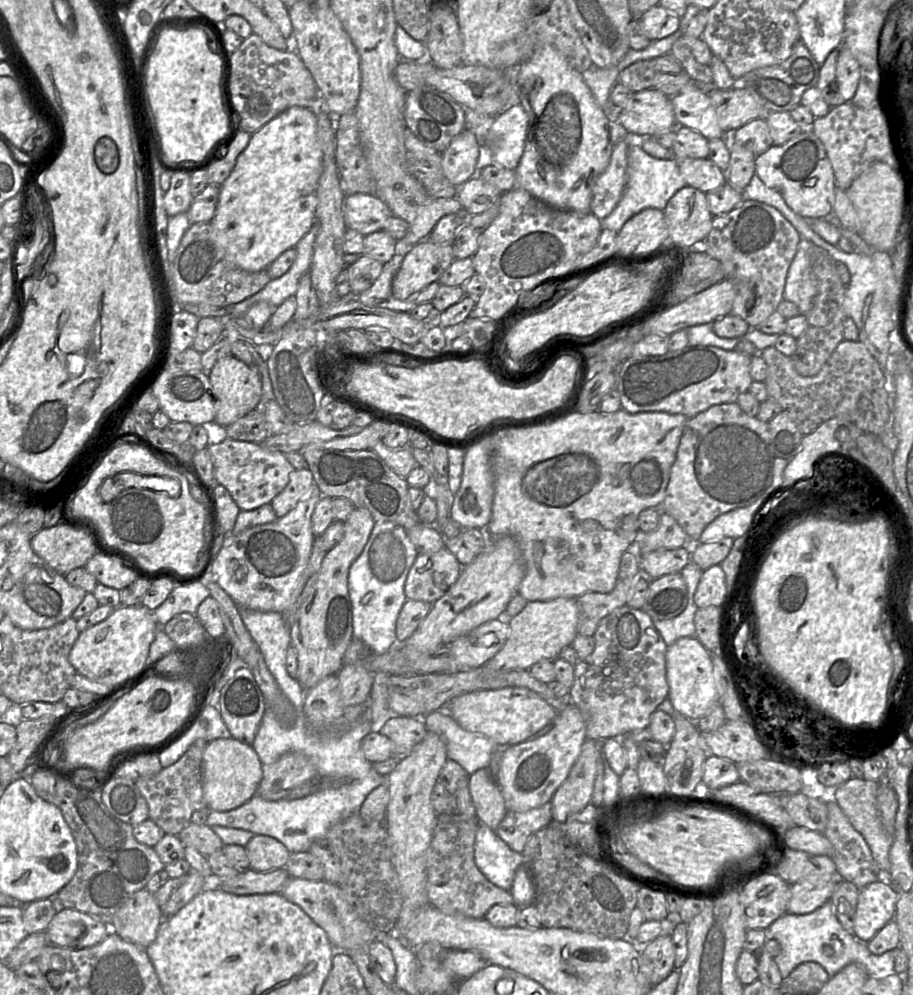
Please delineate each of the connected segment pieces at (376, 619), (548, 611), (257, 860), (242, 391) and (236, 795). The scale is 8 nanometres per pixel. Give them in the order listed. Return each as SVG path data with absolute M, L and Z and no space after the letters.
M375 523L370 537L348 573L348 590L353 614L353 637L362 640L374 652L384 654L397 643L396 622L407 600L405 581L418 553L407 530L396 523Z
M561 597L556 598L549 601L529 601L526 606L523 608L523 610L518 613L517 615L507 618L505 615L503 617L508 621L509 624L509 637L503 646L503 648L492 658L490 659L484 666L486 668L496 670L496 671L510 671L510 670L516 670L516 669L522 669L522 670L529 670L529 668L534 665L535 663L543 660L543 659L549 659L549 660L555 660L559 657L560 652L567 646L572 645L573 640L575 639L576 635L578 634L578 625L579 625L579 607L577 603L577 598L567 598L567 597Z
M254 835L245 849L250 868L257 872L283 868L290 856L290 852L284 844L267 835Z
M233 355L219 359L208 373L211 393L216 401L215 424L225 428L250 411L260 407L262 382L257 370Z
M232 737L216 739L207 744L202 758L202 771L207 807L220 812L238 808L255 796L263 776L262 763L253 747Z

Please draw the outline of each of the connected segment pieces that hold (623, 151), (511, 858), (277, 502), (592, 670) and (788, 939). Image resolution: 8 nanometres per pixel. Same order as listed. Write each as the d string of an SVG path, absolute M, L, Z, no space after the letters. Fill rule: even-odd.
M627 135L614 145L609 165L594 184L590 212L600 220L614 210L622 197L626 185L629 144L630 135Z
M478 823L475 837L475 863L494 885L510 891L522 854L512 850L492 829Z
M307 467L294 469L286 487L270 503L277 518L290 512L309 493L313 485L313 475Z
M627 605L619 607L604 617L598 624L594 633L595 648L590 656L586 659L579 660L575 665L575 679L571 687L568 701L577 706L585 717L586 737L596 741L604 741L608 738L627 736L636 730L648 728L652 714L658 706L668 697L669 686L666 678L666 652L668 646L655 627L652 618L642 609L631 608Z
M830 900L809 914L785 913L775 920L766 930L768 938L777 940L781 946L781 953L774 957L782 979L800 964L816 962L821 965L831 978L850 963L860 964L867 972L869 978L883 979L895 974L895 950L883 954L872 954L867 943L857 939L853 934L846 932L837 920ZM829 945L833 948L833 955L827 956L822 948Z

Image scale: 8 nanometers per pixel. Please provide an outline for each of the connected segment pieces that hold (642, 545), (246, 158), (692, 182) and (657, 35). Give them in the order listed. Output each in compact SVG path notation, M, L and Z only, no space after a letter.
M660 513L658 527L649 533L639 529L635 550L640 556L657 549L676 549L688 544L688 536L678 522L668 513Z
M292 106L251 135L246 148L221 184L217 207L210 221L223 257L248 272L258 272L309 232L317 207L316 190L322 173L323 153L317 139L317 118L308 107Z
M674 158L687 186L707 193L726 183L726 173L708 158Z
M656 5L647 10L639 19L645 36L656 41L679 31L680 17L671 13L661 5Z

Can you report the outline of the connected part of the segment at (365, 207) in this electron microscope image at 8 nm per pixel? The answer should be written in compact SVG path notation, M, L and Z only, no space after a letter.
M354 193L345 195L343 215L348 229L354 229L365 236L383 230L392 213L375 194Z

